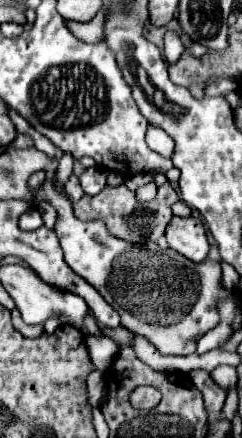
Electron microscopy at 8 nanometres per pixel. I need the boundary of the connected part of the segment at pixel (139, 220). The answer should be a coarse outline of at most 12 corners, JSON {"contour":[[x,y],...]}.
{"contour":[[166,182],[142,208],[122,184],[74,204],[80,220],[102,220],[114,236],[158,240],[178,202]]}

